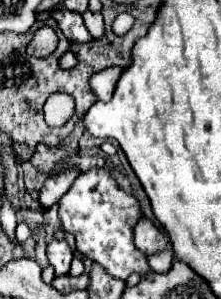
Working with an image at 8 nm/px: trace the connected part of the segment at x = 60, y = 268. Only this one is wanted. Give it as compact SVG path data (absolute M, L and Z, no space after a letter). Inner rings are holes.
M55 239L49 243L49 263L55 269L55 275L69 273L73 251L65 239Z

